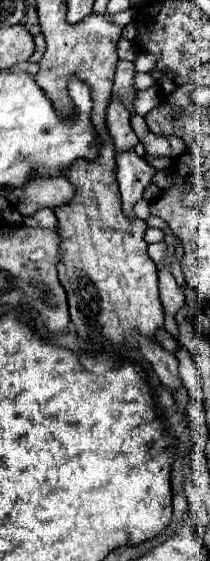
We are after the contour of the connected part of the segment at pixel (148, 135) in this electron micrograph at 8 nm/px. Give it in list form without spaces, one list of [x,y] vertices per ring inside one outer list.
[[[134,114],[132,116],[132,128],[138,136],[138,140],[144,144],[146,148],[146,156],[154,156],[154,158],[162,158],[162,156],[176,156],[174,152],[184,152],[184,142],[170,134],[170,136],[156,136],[148,130],[146,122],[142,116]]]

